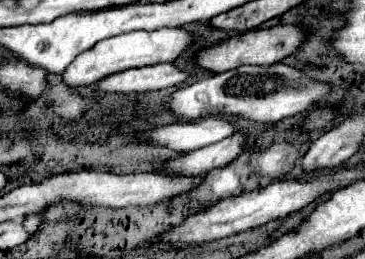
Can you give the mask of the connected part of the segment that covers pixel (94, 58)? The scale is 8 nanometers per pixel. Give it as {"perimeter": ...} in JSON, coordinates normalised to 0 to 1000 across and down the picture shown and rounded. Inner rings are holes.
{"perimeter":[[[438,108],[422,124],[351,124],[351,131],[329,131],[296,154],[268,162],[252,193],[225,201],[175,278],[170,278],[170,309],[203,340],[219,332],[241,332],[268,317],[274,301],[312,286],[312,278],[334,278],[351,263],[384,263],[384,255],[405,255],[405,247],[438,247],[438,239],[477,239],[499,201],[510,201],[526,170],[537,162],[537,139],[515,131],[499,108]]]}

